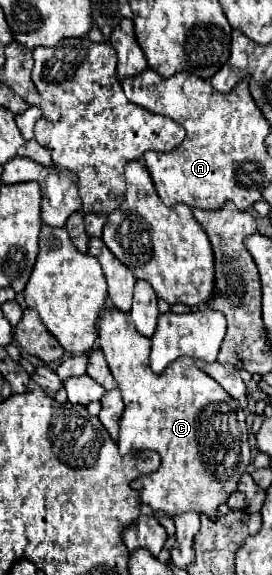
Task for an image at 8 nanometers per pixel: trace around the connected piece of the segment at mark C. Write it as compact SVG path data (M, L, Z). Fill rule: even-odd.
M105 311L101 315L99 343L125 401L117 442L119 453L126 455L149 449L157 451L161 457L159 469L151 475L137 477L131 483L131 489L139 493L141 503L149 505L153 513L165 513L173 519L181 513L193 511L197 515L211 515L211 519L215 519L215 515L219 515L219 505L225 503L233 491L237 491L239 479L251 465L245 411L215 379L207 377L207 373L203 373L191 357L179 357L163 373L153 373L149 367L149 339L135 331L131 317L123 311Z

